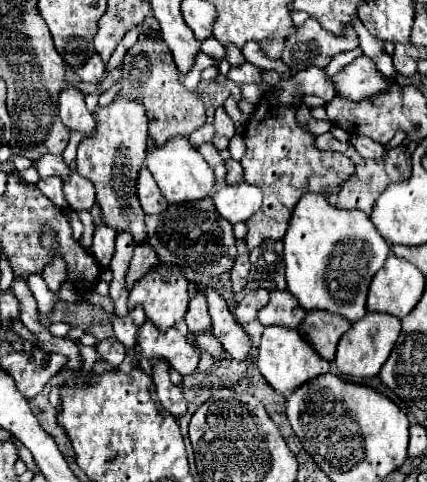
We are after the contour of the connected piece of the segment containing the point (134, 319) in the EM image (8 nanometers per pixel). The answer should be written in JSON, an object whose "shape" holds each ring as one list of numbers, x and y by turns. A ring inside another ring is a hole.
{"shape":[[135,308,125,318,113,318,113,330,117,340,125,348,133,348,137,344,137,330,145,322,145,314,141,308]]}

